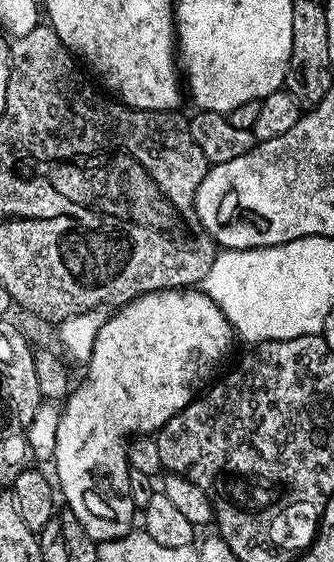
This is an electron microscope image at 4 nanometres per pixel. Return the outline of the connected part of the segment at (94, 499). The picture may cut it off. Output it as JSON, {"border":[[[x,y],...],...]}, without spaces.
{"border":[[[166,288],[163,292],[148,292],[117,307],[115,312],[116,316],[109,315],[98,330],[92,355],[86,363],[88,373],[84,381],[77,388],[75,385],[63,401],[54,459],[54,480],[63,503],[74,512],[86,534],[97,542],[116,540],[133,531],[132,519],[138,516],[130,494],[129,441],[124,440],[124,436],[135,438],[159,432],[163,424],[170,422],[174,414],[196,399],[201,389],[213,379],[212,371],[219,366],[220,359],[234,341],[232,323],[203,290]]]}

